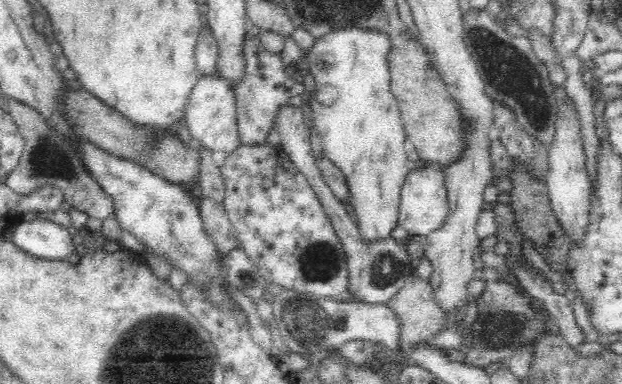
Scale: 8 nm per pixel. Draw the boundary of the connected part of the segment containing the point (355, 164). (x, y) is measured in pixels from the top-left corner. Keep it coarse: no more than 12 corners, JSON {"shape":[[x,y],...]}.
{"shape":[[345,29],[306,56],[323,152],[369,243],[412,170],[388,37]]}

